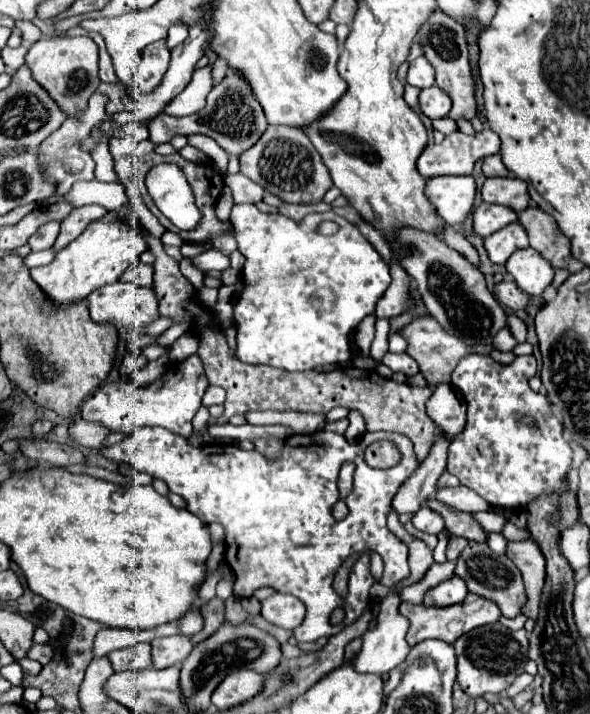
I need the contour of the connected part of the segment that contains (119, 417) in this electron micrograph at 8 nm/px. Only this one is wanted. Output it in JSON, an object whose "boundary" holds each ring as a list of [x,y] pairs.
{"boundary":[[[192,354],[184,362],[174,362],[166,372],[148,386],[136,388],[128,376],[120,376],[116,382],[104,384],[90,400],[82,406],[82,418],[90,422],[100,422],[112,432],[132,434],[142,426],[162,426],[182,438],[192,436],[192,418],[202,406],[202,396],[206,394],[208,380],[202,360]]]}

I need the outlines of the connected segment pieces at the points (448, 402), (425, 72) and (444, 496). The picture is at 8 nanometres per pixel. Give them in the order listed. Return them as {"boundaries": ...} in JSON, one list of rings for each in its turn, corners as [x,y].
{"boundaries":[[[[450,384],[434,388],[434,394],[426,402],[426,414],[448,442],[462,432],[462,426],[466,426],[466,404],[460,402],[458,392]]],[[[424,56],[410,62],[406,82],[420,88],[420,90],[428,88],[428,86],[434,86],[434,68],[430,66],[430,62],[426,62]]],[[[456,486],[456,488],[438,488],[435,499],[449,506],[453,506],[455,509],[475,513],[479,511],[487,511],[490,509],[490,505],[482,497],[480,497],[472,489],[466,488],[466,486]]]]}

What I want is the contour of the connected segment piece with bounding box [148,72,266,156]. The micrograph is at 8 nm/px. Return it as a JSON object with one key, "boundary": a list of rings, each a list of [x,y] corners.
{"boundary":[[[228,72],[226,78],[212,88],[212,92],[208,94],[208,104],[202,112],[198,112],[194,116],[184,116],[184,118],[176,118],[170,114],[158,114],[158,118],[154,118],[148,124],[150,142],[154,142],[154,144],[170,142],[178,134],[182,134],[182,136],[206,134],[206,136],[214,138],[228,154],[236,154],[236,156],[240,156],[244,150],[254,146],[254,142],[258,142],[258,138],[262,136],[264,130],[266,130],[266,118],[264,118],[262,106],[256,102],[252,90],[246,86],[246,82],[242,78],[238,78],[236,72]]]}

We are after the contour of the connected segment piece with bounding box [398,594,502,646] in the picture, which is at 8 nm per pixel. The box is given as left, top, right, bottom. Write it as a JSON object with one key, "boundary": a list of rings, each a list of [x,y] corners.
{"boundary":[[[468,594],[464,598],[464,602],[454,604],[454,606],[446,606],[446,608],[434,608],[434,606],[414,606],[414,604],[400,604],[398,612],[408,618],[410,622],[410,630],[406,634],[406,642],[410,646],[416,646],[422,640],[428,638],[438,638],[444,640],[448,644],[454,644],[462,634],[478,628],[478,626],[486,626],[486,624],[494,624],[500,620],[500,610],[498,606],[494,606],[494,602],[486,600],[486,598],[478,598],[478,594]]]}

